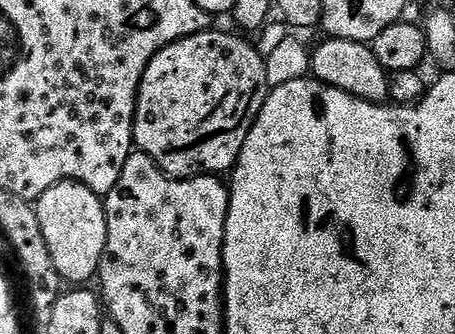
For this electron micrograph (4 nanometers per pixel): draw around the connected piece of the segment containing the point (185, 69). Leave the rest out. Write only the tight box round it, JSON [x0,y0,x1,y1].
[134,27,269,179]

